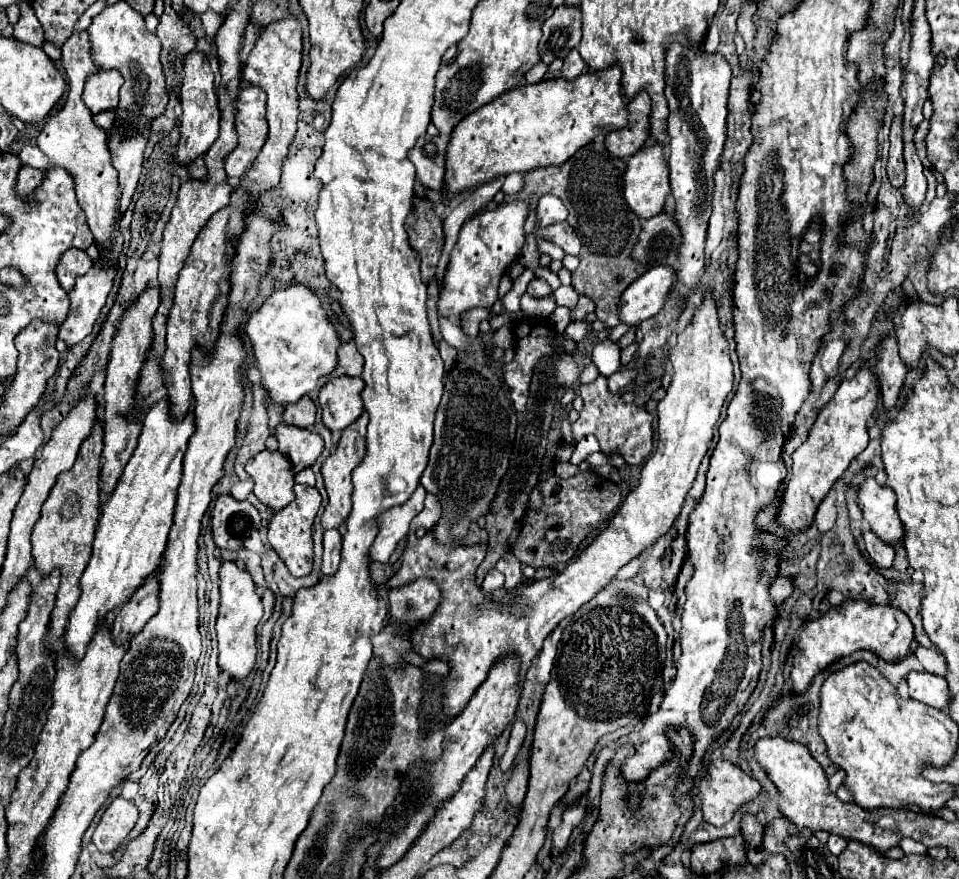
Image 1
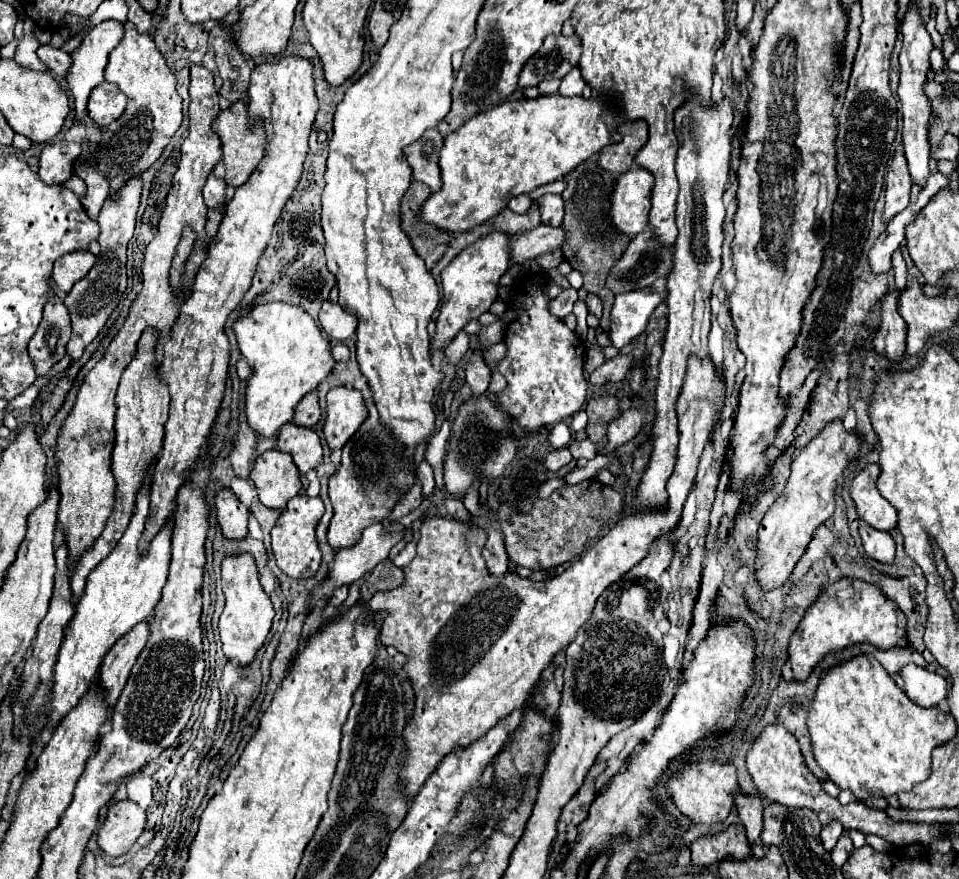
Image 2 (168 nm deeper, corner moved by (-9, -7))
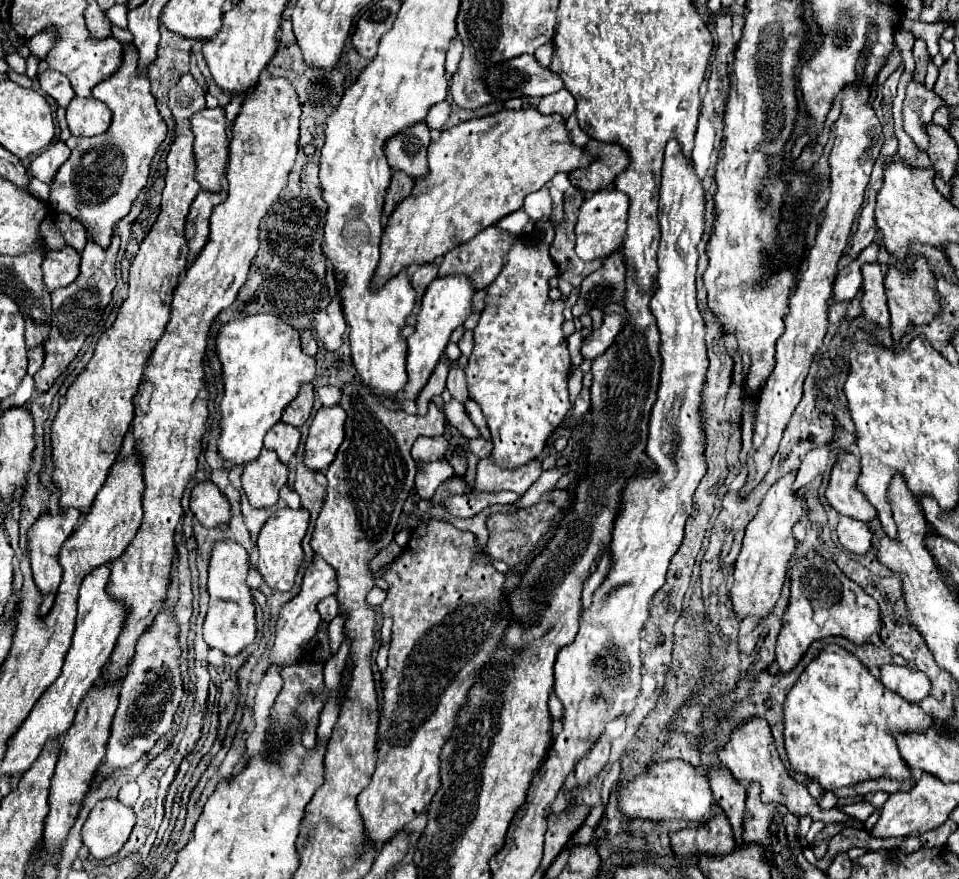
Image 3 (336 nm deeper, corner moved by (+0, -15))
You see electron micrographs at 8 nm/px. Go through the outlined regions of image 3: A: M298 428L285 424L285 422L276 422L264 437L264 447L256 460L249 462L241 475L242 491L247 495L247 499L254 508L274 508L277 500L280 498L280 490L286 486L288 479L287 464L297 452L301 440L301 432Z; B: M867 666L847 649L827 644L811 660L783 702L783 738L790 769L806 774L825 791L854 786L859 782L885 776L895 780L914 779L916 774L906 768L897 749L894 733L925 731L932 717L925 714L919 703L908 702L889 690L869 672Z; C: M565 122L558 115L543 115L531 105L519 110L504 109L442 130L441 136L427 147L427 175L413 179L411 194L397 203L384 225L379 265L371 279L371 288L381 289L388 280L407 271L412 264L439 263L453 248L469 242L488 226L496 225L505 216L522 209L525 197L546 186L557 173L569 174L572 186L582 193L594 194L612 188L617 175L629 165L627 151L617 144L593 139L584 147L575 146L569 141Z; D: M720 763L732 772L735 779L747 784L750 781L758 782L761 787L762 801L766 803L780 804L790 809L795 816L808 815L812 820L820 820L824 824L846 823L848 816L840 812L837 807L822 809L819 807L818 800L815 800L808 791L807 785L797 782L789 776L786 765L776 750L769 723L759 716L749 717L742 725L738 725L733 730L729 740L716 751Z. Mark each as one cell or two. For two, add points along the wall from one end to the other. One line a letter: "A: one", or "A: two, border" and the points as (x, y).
A: two, border (264, 447), (272, 449), (286, 465)
B: one
C: two, border (584, 147), (583, 149), (591, 157), (591, 160), (585, 166), (573, 169), (568, 173)
D: one

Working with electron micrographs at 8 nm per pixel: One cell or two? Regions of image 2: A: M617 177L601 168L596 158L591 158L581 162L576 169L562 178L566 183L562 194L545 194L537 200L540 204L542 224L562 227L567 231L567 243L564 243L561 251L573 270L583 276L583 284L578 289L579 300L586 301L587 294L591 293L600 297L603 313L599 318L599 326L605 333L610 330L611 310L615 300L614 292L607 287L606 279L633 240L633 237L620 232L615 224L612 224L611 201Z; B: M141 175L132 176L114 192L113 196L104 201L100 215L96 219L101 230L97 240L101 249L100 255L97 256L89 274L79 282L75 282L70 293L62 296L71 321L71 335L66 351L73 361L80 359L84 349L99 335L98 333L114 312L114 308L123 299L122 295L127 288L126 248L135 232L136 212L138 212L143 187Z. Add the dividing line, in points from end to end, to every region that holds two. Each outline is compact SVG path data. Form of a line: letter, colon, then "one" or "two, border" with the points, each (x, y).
A: two, border (558, 195), (561, 197), (564, 209), (561, 226)
B: one

